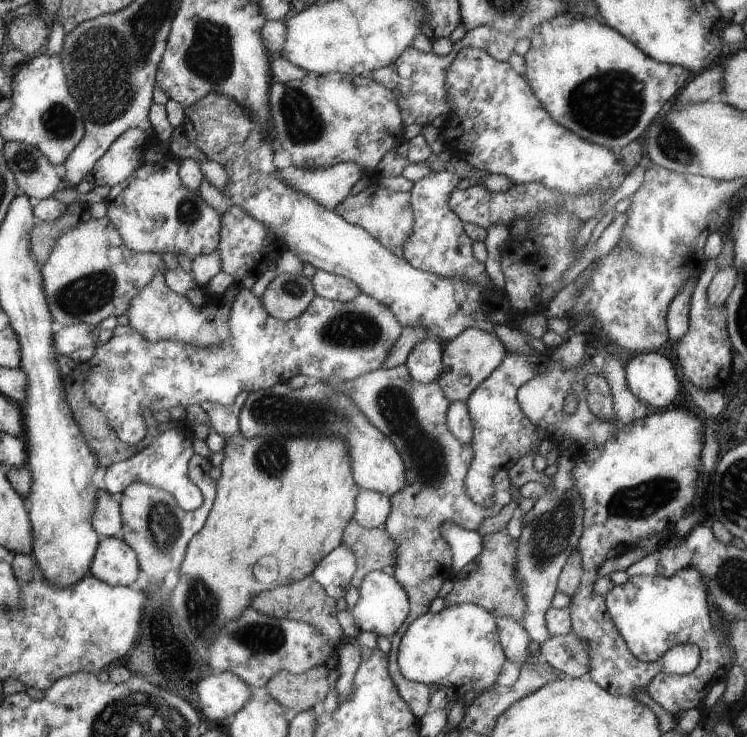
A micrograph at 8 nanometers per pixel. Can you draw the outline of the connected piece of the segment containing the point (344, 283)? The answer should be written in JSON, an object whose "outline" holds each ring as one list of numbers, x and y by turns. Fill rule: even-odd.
{"outline":[[317,270,312,276,312,282,314,283,315,293,319,297,334,302,349,303,362,293,360,286,352,279,346,278,344,275,330,274,328,271]]}

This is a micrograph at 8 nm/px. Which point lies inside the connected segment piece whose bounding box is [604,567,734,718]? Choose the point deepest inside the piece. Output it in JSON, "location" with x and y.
{"location":[653,614]}

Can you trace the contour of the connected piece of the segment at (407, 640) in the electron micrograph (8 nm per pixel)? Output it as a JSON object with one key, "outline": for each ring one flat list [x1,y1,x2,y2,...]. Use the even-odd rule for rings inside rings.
{"outline":[[476,603,455,604,444,607,439,612,428,611,418,617,401,637,397,650,397,663,400,672,413,683,436,684,448,688,450,704,462,703,468,691,478,694,494,688,504,664,508,661,500,642,496,615]]}

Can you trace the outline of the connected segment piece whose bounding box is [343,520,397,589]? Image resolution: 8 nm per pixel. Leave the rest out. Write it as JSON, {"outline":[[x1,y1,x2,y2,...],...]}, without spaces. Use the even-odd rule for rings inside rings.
{"outline":[[352,520,345,530,343,544,357,558,357,571,351,586,359,588,367,574,376,571,391,571,397,563,397,542,384,527,363,527]]}

